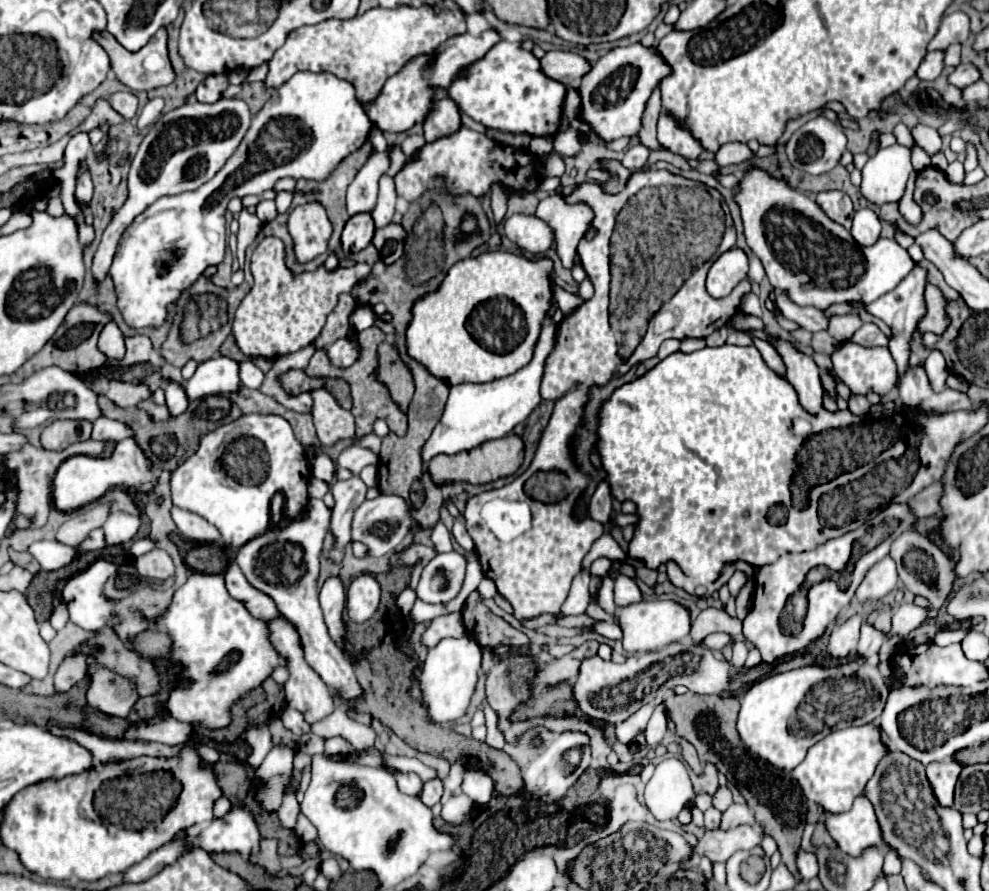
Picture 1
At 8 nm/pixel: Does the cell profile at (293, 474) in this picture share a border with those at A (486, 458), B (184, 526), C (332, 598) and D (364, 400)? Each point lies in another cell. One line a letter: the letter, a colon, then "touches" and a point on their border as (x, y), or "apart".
A: apart
B: touches (203, 519)
C: apart
D: apart

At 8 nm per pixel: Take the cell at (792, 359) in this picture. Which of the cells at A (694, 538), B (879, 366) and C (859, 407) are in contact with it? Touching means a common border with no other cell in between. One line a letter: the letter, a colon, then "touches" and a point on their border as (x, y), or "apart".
A: touches (799, 400)
B: touches (820, 380)
C: apart

